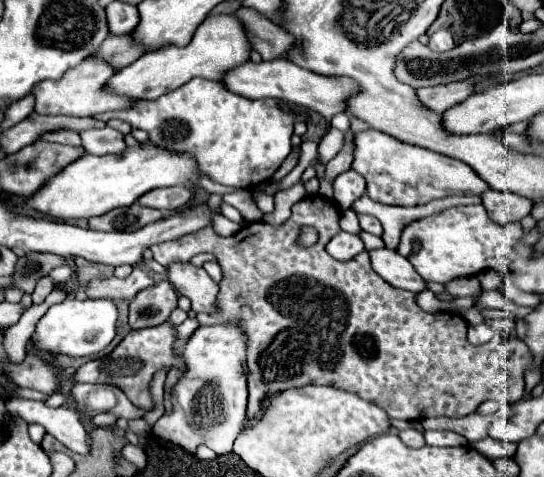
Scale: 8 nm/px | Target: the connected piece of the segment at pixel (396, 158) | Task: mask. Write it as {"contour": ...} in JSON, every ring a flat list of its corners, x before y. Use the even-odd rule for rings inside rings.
{"contour":[[361,131,355,135,355,161,351,167,365,177,367,195,383,205,423,205,449,195,483,195,489,189,463,161,397,141,381,131]]}

